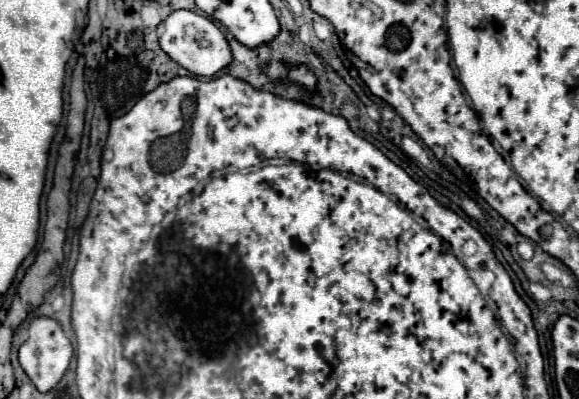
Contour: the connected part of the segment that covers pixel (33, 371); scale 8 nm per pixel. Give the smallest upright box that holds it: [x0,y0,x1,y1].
[19,315,73,383]

